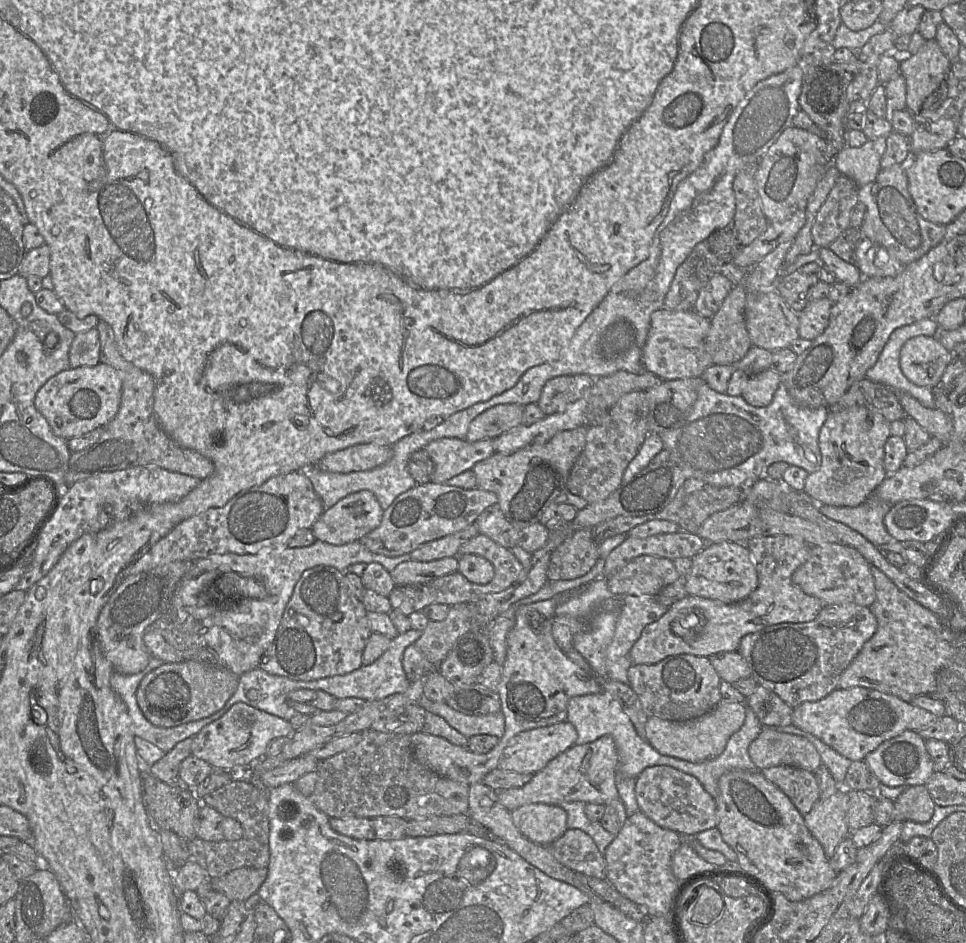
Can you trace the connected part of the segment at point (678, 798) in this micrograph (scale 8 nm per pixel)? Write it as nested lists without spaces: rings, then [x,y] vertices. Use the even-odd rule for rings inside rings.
[[[666,765],[648,767],[636,778],[635,793],[640,811],[662,828],[682,836],[717,828],[716,799],[692,775]]]

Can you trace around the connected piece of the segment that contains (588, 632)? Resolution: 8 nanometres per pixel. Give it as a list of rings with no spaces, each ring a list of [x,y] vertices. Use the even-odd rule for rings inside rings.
[[[599,578],[596,579],[588,584],[586,584],[584,587],[581,587],[579,589],[573,590],[571,592],[567,592],[563,595],[559,595],[555,598],[557,601],[556,605],[556,615],[557,616],[569,616],[572,618],[575,618],[577,620],[580,620],[583,625],[584,629],[582,629],[579,633],[577,633],[574,637],[574,649],[576,649],[589,663],[591,669],[592,669],[592,674],[596,678],[610,678],[613,680],[616,680],[618,682],[622,682],[625,684],[629,684],[629,679],[628,679],[628,670],[632,666],[632,662],[630,659],[630,651],[634,644],[637,642],[637,640],[640,638],[641,633],[643,629],[650,623],[657,621],[661,616],[667,612],[668,608],[663,606],[662,604],[659,603],[657,600],[657,597],[655,596],[649,596],[649,595],[640,595],[640,596],[635,596],[635,595],[625,595],[623,597],[615,597],[609,590],[608,585],[607,585],[607,579],[606,578]]]

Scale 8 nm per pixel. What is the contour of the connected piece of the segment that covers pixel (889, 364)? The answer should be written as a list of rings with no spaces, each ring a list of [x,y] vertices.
[[[928,317],[896,328],[875,365],[867,371],[866,378],[886,385],[894,392],[907,393],[927,408],[935,408],[933,390],[914,384],[901,371],[900,351],[910,338],[921,335],[933,336],[937,327],[936,318]]]

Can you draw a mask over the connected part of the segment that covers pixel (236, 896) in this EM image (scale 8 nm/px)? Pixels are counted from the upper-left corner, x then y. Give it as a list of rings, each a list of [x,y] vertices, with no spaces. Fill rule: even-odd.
[[[243,867],[209,881],[215,891],[224,894],[230,901],[243,903],[258,892],[267,874],[267,867],[259,869]]]

